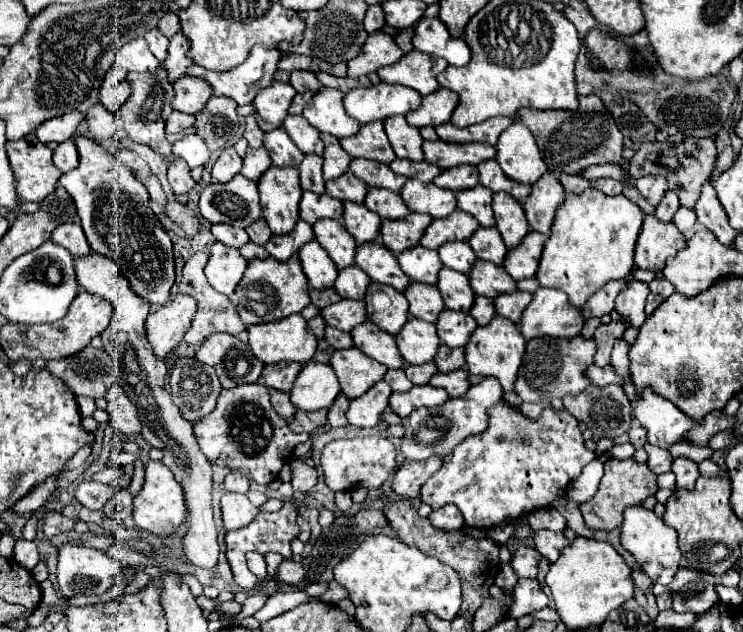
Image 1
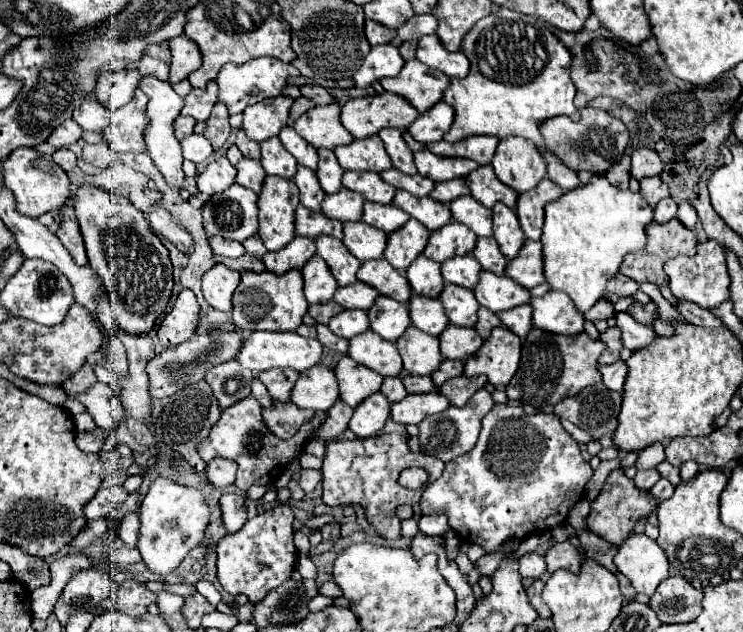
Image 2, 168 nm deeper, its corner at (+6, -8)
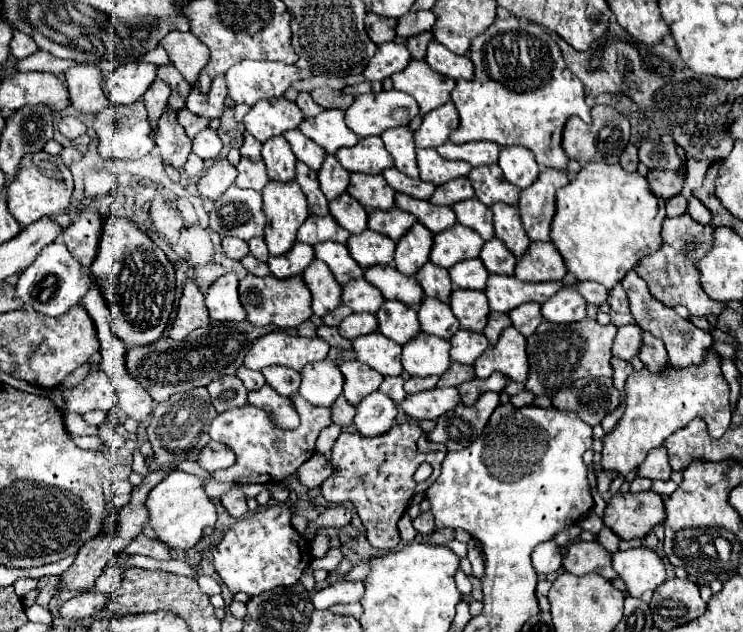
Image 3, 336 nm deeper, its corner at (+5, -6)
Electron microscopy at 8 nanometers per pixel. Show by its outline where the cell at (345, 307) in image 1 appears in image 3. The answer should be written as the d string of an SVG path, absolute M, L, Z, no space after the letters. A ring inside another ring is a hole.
M351 314L339 326L339 334L343 338L347 338L347 340L355 340L357 336L371 334L377 328L379 328L379 324L377 324L377 316L375 314Z

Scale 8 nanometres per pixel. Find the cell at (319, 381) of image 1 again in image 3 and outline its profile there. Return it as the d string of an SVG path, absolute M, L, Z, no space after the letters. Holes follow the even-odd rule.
M327 358L315 364L307 364L301 370L299 394L315 406L331 406L343 390L341 370Z

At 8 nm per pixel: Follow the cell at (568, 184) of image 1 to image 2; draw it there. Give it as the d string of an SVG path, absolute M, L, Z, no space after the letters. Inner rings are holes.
M500 8L478 20L462 40L462 52L470 60L466 78L452 78L444 90L444 100L454 108L454 124L444 134L446 142L458 142L474 134L492 134L496 138L522 136L532 140L544 154L548 164L548 178L562 190L574 190L582 182L576 172L562 166L558 158L544 150L538 122L552 116L569 116L577 122L580 114L574 106L576 88L570 80L570 52L548 30L542 18L518 14Z

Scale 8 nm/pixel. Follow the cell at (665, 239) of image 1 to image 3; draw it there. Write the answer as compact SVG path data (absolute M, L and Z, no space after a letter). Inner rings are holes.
M689 214L677 216L677 218L665 218L663 220L663 246L655 254L641 260L641 264L635 268L635 272L649 284L651 294L663 302L665 306L677 306L683 304L691 316L705 316L707 312L719 314L723 310L723 302L713 302L699 284L699 268L695 268L695 262L703 258L713 244L713 226L703 226L695 222Z

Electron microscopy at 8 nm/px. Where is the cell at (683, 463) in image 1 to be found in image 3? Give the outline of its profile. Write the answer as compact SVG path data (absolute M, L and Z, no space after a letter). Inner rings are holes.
M663 446L653 448L647 454L645 462L637 468L637 476L645 476L645 478L651 478L651 480L669 480L671 466L669 466L669 460L667 460L667 450Z

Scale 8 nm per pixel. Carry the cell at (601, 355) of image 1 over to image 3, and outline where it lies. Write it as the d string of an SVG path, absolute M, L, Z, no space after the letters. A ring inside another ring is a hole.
M637 324L619 326L619 332L617 332L615 344L613 344L613 356L623 358L623 360L633 360L639 354L641 332L643 330Z

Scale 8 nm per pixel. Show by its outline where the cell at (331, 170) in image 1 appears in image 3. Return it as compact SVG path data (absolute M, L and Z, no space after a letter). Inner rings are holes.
M327 154L321 170L319 170L319 184L325 198L331 202L341 196L349 186L349 172L337 162L335 156Z

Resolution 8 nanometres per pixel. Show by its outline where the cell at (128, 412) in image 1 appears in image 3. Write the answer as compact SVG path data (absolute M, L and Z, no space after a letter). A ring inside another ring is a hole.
M103 368L91 370L75 388L65 392L67 398L67 412L85 414L89 410L105 410L111 414L117 408L115 386L107 380Z

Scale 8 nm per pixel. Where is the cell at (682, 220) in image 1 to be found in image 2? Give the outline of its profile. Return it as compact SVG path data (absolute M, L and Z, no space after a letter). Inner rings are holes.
M684 202L684 204L680 204L680 208L678 208L678 220L686 226L686 228L694 228L696 226L696 222L698 222L698 216L696 216L696 210L688 204L688 202Z

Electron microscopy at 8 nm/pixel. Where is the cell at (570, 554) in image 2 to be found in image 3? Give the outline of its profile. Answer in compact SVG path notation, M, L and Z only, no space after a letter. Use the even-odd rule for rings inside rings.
M577 542L569 546L567 556L563 560L563 568L577 576L583 574L599 574L605 578L615 578L617 574L611 570L611 552L603 548L599 542Z

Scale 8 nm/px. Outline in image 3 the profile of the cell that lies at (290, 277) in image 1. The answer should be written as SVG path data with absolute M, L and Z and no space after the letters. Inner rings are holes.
M247 274L239 280L239 300L247 310L247 320L255 326L269 326L275 324L279 328L297 328L305 320L313 316L311 312L311 292L305 286L301 276L279 280L275 276L253 276Z

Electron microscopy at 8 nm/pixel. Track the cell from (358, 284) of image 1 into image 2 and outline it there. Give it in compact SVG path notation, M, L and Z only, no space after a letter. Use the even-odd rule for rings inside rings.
M354 282L350 286L340 286L334 294L334 302L338 302L342 308L358 308L358 310L368 310L378 296L378 290L372 286L366 286L364 282Z

